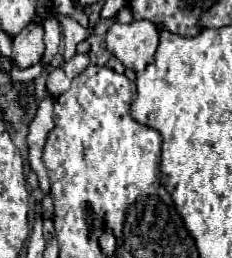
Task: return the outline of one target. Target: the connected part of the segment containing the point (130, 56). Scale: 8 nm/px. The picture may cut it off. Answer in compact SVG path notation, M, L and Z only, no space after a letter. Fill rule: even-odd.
M132 21L128 25L112 23L104 33L104 47L128 69L142 71L152 63L160 33L150 21Z

